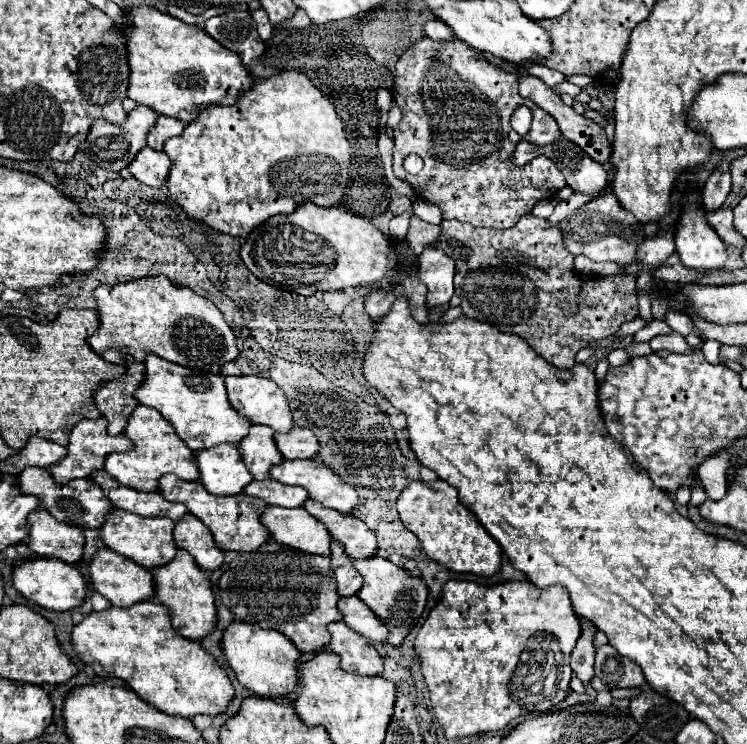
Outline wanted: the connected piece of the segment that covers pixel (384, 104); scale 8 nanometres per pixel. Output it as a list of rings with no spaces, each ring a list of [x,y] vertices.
[[[378,88],[376,91],[376,106],[378,110],[390,111],[392,104],[391,92],[386,88]]]

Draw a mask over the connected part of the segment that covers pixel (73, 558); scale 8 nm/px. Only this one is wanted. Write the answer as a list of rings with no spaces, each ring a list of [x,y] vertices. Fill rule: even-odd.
[[[36,509],[28,515],[28,539],[26,539],[26,545],[28,549],[32,549],[36,555],[40,557],[54,557],[54,559],[60,559],[64,563],[76,563],[82,559],[82,547],[84,547],[84,535],[78,527],[72,527],[72,525],[66,525],[66,523],[60,523],[56,521],[48,511],[44,509]]]

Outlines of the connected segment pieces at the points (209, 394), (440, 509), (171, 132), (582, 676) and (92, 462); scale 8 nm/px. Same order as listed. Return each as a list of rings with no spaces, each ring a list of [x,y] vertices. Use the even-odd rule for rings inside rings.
[[[148,355],[146,361],[146,377],[142,385],[136,389],[134,399],[148,407],[160,411],[160,415],[176,429],[176,435],[192,449],[206,449],[220,443],[240,443],[244,435],[248,435],[250,421],[234,413],[228,405],[224,377],[214,373],[202,373],[190,367],[182,367],[176,363],[168,363],[156,355]]]
[[[446,481],[412,483],[398,497],[398,513],[404,525],[420,539],[426,555],[456,573],[490,577],[502,567],[502,547],[480,525],[470,509],[458,501],[458,493]]]
[[[158,117],[156,125],[152,127],[152,133],[148,135],[148,147],[162,151],[162,145],[170,137],[178,137],[184,131],[184,125],[172,117]]]
[[[580,619],[580,639],[570,655],[570,667],[574,675],[588,685],[588,681],[594,677],[594,637],[596,637],[596,625],[590,619]]]
[[[98,417],[98,419],[82,419],[78,421],[70,433],[68,433],[68,445],[66,445],[66,455],[56,461],[54,465],[48,467],[48,473],[52,475],[52,479],[56,483],[64,483],[64,481],[70,481],[70,479],[76,479],[76,477],[90,477],[94,471],[102,469],[102,463],[104,463],[104,457],[108,453],[114,453],[114,451],[128,451],[132,449],[132,443],[124,437],[124,435],[108,435],[106,433],[106,419],[104,417]]]

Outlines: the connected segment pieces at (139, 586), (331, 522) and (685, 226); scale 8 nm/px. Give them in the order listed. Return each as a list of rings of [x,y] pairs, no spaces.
[[[98,549],[88,563],[88,573],[94,591],[104,595],[112,605],[116,607],[130,607],[134,601],[152,599],[152,573],[144,569],[142,565],[136,565],[134,561],[128,561],[126,557],[120,557],[118,553],[112,553],[110,549]]]
[[[308,499],[304,503],[304,509],[314,519],[318,519],[326,525],[332,539],[340,541],[344,545],[344,551],[352,559],[364,559],[364,557],[374,555],[374,551],[378,547],[376,535],[372,535],[370,529],[364,523],[360,523],[354,515],[346,515],[346,513],[340,513],[340,511],[326,509],[312,499]]]
[[[696,195],[686,197],[684,213],[676,229],[676,253],[692,269],[724,269],[728,251],[724,241],[704,221],[702,201]]]

